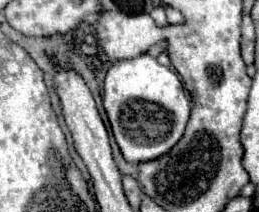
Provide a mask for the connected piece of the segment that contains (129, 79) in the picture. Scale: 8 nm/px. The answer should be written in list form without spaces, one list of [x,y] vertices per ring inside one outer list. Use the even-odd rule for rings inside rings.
[[[151,55],[117,61],[105,75],[103,107],[113,127],[115,141],[129,163],[151,161],[165,155],[183,135],[189,121],[189,97],[175,71],[163,67]]]

